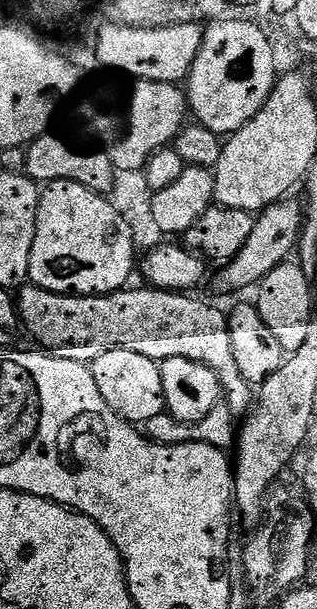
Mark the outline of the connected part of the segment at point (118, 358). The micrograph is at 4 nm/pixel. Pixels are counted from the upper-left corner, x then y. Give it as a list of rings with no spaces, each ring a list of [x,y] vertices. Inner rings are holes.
[[[111,349],[107,353],[99,353],[91,361],[95,385],[99,385],[99,393],[103,393],[103,401],[120,419],[126,419],[134,425],[149,423],[160,415],[166,414],[165,394],[163,393],[163,377],[158,360],[143,357],[143,353],[131,353],[131,349]]]

